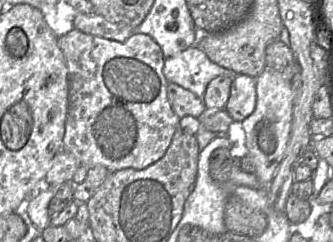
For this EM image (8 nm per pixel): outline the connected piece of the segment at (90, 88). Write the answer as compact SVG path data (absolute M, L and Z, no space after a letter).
M75 28L64 36L58 38L58 46L65 58L68 70L68 109L62 150L73 155L80 162L81 166L86 166L87 168L104 166L110 170L110 172L126 168L144 169L162 158L171 143L174 133L179 128L180 118L173 111L168 101L168 81L163 75L165 57L160 46L146 34L135 32L126 41L117 42L85 34Z

